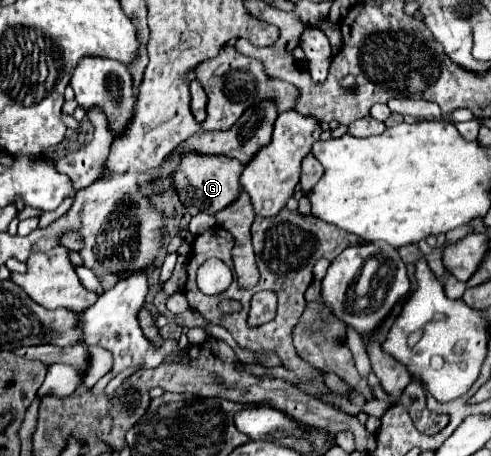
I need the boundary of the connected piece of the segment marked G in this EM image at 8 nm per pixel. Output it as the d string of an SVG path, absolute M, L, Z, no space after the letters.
M188 153L186 157L180 159L178 173L174 175L178 197L190 215L198 215L202 211L214 215L218 211L226 209L226 205L232 205L234 197L238 197L238 193L242 191L242 185L240 185L242 169L244 169L244 165L230 157Z

